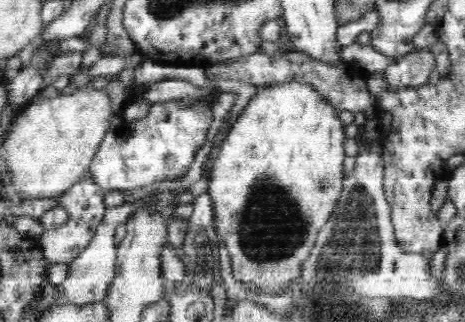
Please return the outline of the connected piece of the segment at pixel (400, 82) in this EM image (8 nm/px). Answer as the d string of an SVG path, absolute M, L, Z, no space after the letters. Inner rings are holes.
M428 48L411 52L401 59L391 60L384 71L385 89L394 93L422 86L428 82L435 68L434 55Z

